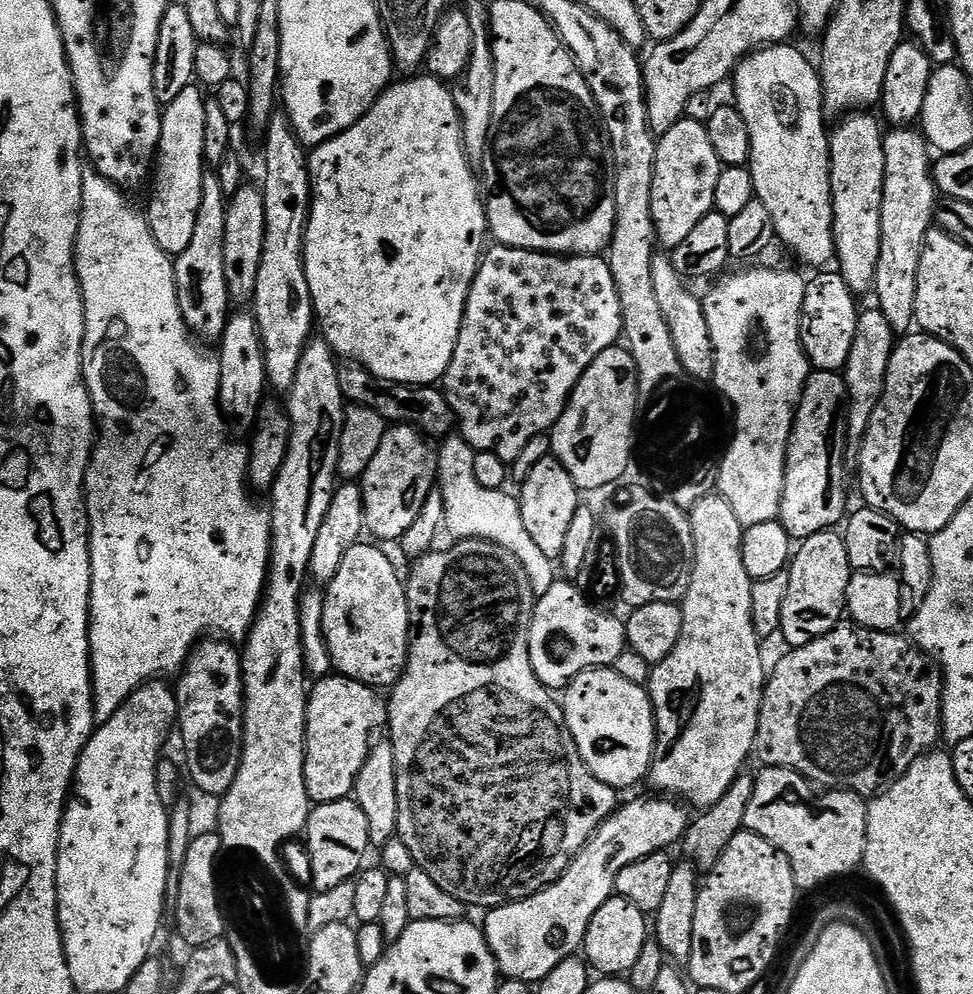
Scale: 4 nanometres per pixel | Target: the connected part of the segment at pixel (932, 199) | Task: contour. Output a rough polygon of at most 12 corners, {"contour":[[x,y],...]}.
{"contour":[[884,138],[875,307],[903,338],[938,211],[928,141]]}

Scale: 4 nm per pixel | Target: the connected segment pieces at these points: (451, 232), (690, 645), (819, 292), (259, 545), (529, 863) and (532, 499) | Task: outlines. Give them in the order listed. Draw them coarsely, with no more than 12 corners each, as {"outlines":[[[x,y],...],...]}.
{"outlines":[[[445,81],[311,149],[333,353],[443,381],[488,214]],[[726,498],[688,512],[678,646],[647,682],[647,783],[714,806],[766,673]],[[839,271],[804,286],[800,341],[818,372],[848,365],[861,309]],[[85,171],[92,698],[256,620],[272,517],[147,219]],[[485,540],[406,576],[398,839],[465,906],[541,892],[618,807]],[[555,455],[519,485],[522,522],[559,561],[581,489]]]}

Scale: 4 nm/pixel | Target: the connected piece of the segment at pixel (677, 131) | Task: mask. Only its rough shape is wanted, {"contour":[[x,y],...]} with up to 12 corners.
{"contour":[[701,121],[656,141],[656,240],[682,246],[715,209],[721,170]]}

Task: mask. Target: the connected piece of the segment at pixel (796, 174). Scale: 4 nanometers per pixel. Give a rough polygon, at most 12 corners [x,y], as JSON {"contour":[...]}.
{"contour":[[791,43],[736,65],[756,199],[804,264],[833,259],[820,74]]}

